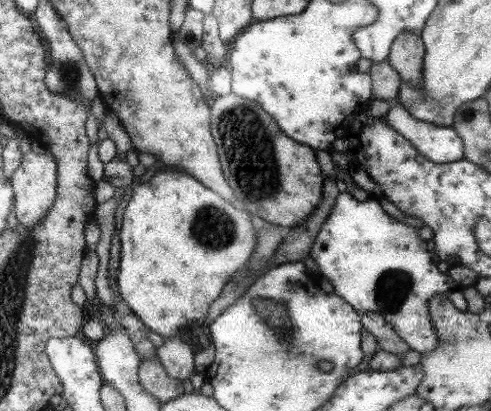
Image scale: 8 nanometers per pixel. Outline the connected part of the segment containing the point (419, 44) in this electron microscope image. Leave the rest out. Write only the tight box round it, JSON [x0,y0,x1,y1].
[387,31,426,87]

